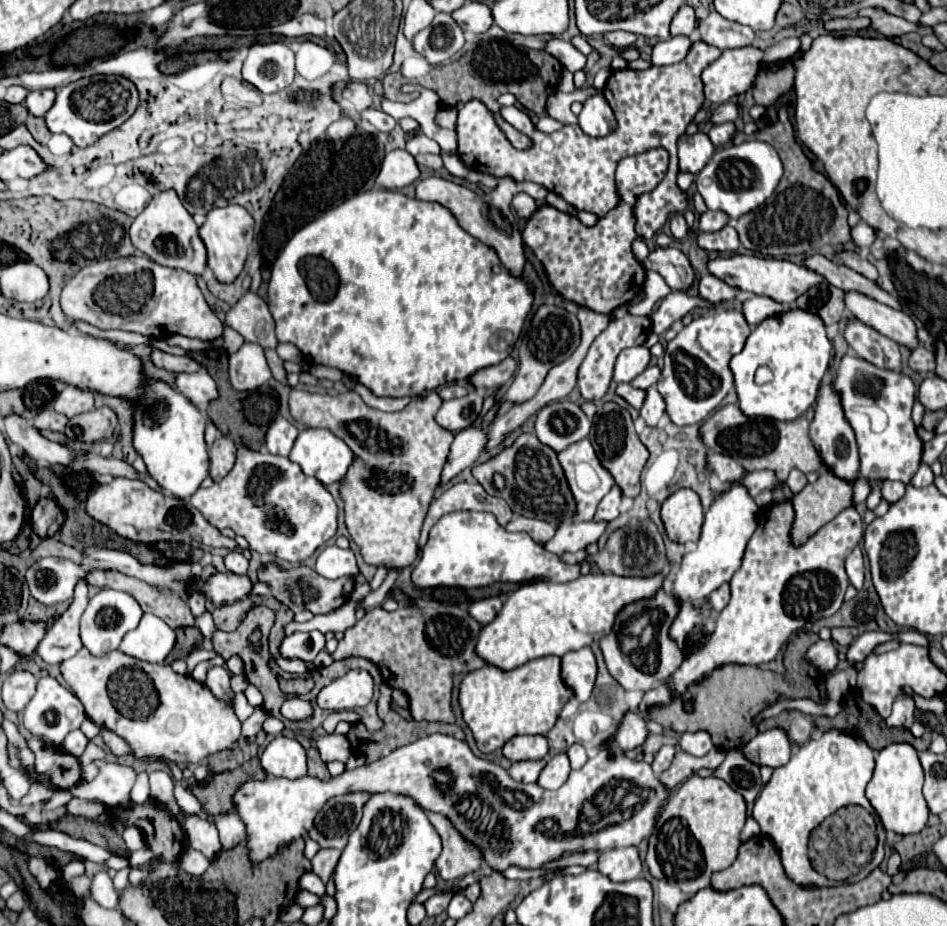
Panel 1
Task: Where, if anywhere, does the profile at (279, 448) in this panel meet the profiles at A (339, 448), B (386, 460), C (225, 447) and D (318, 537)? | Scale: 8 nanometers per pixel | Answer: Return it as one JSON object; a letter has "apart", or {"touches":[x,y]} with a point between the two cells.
{"A":{"touches":[294,442]},"B":{"touches":[292,420]},"C":"apart","D":{"touches":[274,453]}}

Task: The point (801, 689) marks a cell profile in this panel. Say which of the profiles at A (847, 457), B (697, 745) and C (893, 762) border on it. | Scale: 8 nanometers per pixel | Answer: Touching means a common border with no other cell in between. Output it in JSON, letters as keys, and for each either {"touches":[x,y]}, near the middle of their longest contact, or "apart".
{"A":"apart","B":{"touches":[699,731]},"C":"apart"}

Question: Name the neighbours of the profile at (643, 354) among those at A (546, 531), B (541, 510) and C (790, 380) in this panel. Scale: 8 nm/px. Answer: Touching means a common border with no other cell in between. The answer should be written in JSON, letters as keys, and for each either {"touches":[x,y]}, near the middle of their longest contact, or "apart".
{"A":"apart","B":"apart","C":"apart"}

